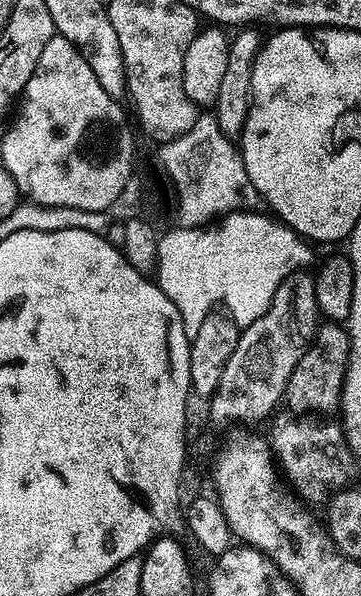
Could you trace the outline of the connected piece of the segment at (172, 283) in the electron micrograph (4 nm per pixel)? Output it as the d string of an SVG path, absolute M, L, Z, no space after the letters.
M238 210L212 224L174 228L163 234L163 257L155 282L167 300L179 308L189 339L211 312L212 302L222 302L224 313L241 328L259 320L281 281L314 261L306 239L276 217L259 213Z

